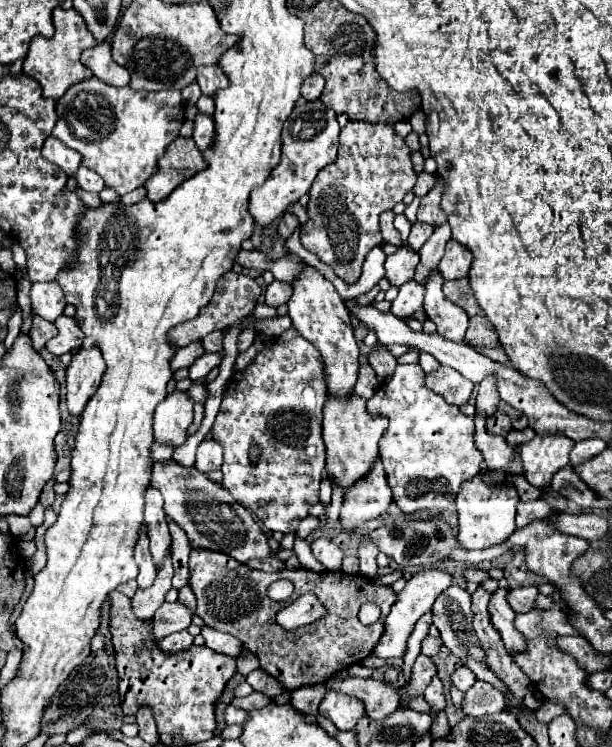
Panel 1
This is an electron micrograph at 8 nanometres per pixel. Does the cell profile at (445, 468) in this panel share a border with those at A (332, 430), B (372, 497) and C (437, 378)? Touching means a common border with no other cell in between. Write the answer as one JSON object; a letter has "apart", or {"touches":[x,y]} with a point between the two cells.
{"A":{"touches":[384,430]},"B":{"touches":[387,479]},"C":{"touches":[439,393]}}

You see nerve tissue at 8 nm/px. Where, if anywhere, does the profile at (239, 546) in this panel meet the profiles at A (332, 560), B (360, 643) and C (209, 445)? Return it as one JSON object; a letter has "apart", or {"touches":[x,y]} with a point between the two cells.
{"A":"apart","B":{"touches":[220,552]},"C":{"touches":[199,470]}}

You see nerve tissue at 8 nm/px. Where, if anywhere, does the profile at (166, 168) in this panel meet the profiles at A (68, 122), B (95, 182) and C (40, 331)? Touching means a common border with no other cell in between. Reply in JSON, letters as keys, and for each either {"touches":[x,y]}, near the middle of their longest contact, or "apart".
{"A":{"touches":[159,159]},"B":"apart","C":"apart"}

